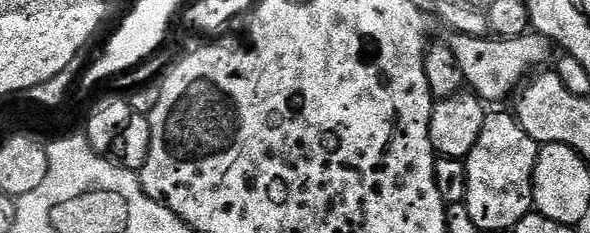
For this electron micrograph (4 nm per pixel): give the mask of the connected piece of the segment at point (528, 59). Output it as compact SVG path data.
M533 30L520 38L512 38L511 40L497 38L486 40L485 35L455 35L453 39L452 47L462 71L463 81L469 85L475 96L486 102L504 99L510 91L513 93L531 73L549 65L546 63L550 60L550 48L552 49L550 39Z

